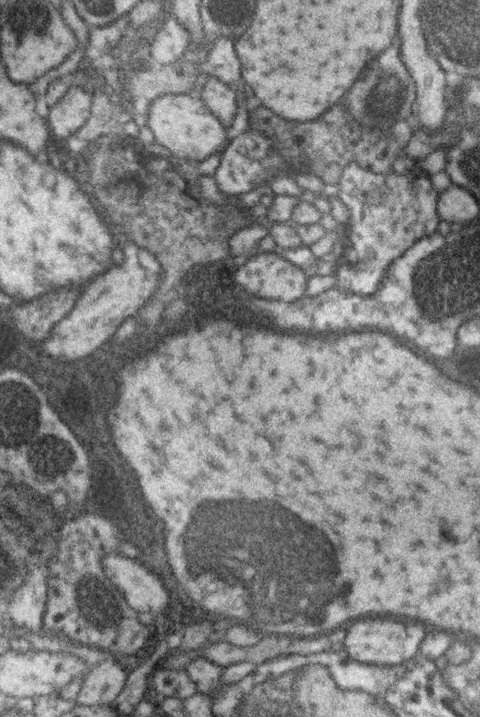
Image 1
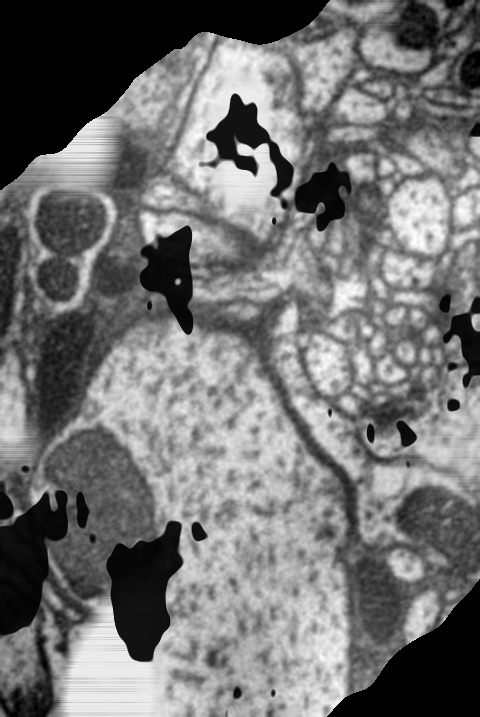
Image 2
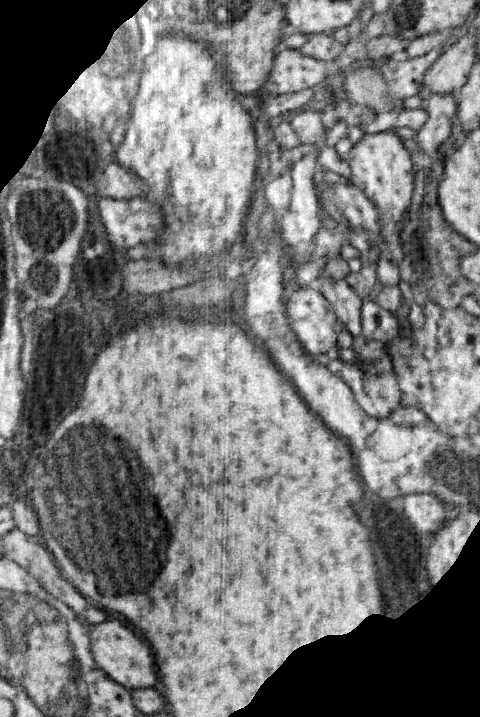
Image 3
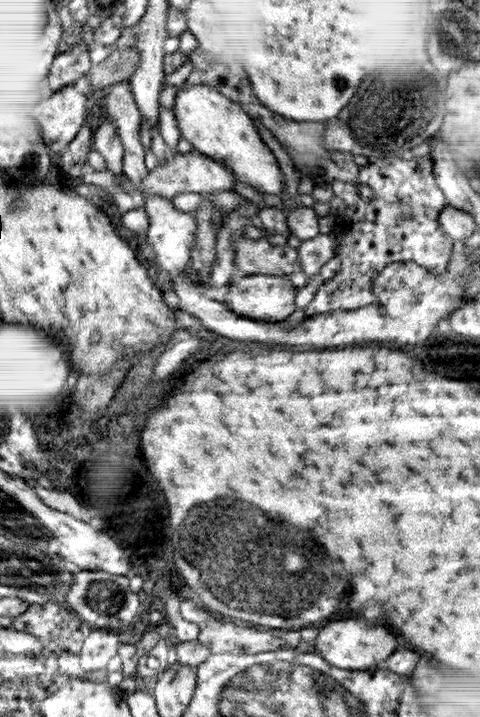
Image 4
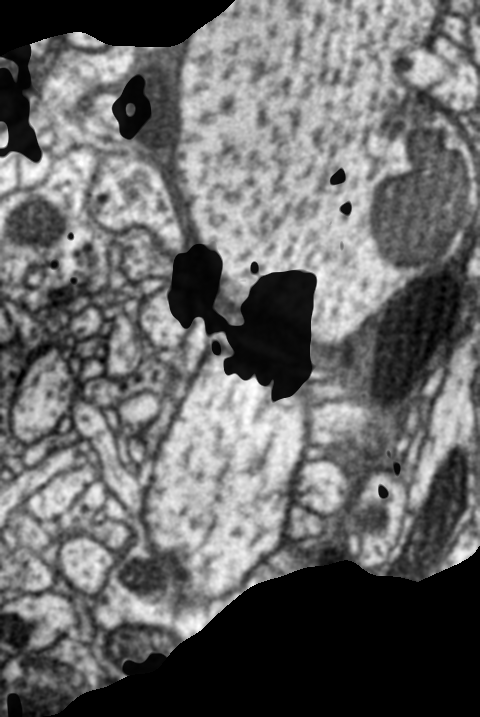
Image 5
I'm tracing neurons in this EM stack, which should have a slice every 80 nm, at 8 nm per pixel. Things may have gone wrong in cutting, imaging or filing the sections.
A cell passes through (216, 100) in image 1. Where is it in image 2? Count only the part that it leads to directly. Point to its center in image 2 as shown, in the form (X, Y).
(466, 207)

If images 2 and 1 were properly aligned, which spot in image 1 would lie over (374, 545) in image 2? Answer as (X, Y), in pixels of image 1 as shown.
(443, 346)

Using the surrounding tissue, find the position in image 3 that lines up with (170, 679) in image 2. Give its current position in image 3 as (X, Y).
(203, 664)

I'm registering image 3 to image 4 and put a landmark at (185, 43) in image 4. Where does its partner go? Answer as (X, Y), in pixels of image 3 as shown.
(416, 111)

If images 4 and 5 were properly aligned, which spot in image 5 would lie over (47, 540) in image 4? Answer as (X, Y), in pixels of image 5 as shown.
(467, 418)

